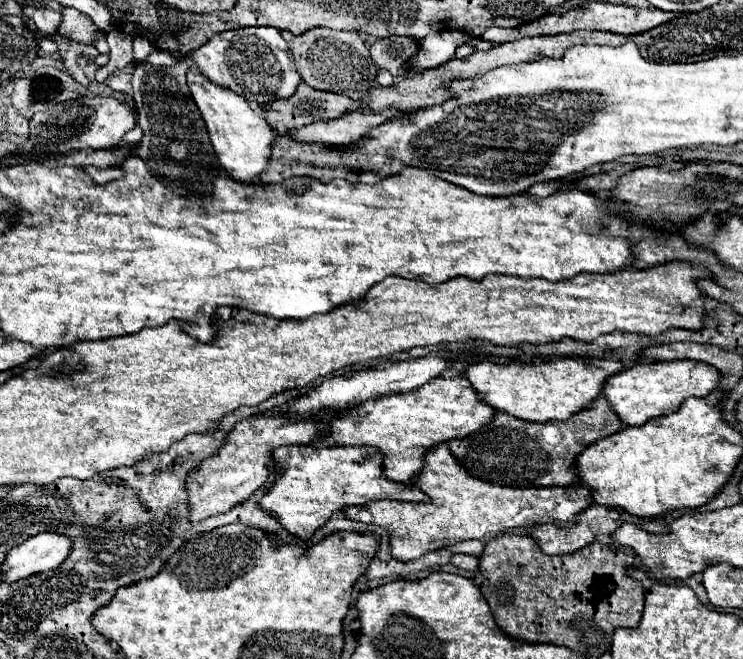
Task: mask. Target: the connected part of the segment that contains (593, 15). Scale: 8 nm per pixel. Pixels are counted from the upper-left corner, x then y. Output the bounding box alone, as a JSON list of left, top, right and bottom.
[482,1,676,45]

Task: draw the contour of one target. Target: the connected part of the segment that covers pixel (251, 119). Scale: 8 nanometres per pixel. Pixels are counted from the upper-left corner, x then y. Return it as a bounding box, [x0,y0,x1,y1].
[186,69,278,183]

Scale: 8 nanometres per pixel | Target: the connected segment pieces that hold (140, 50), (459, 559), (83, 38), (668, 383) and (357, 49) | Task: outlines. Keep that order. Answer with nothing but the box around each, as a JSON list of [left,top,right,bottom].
[[134,37,154,63],[452,555,478,569],[58,7,96,43],[604,361,720,425],[282,27,378,101]]

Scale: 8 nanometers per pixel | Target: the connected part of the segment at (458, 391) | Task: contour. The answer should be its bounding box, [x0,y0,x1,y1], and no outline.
[326,377,496,483]

